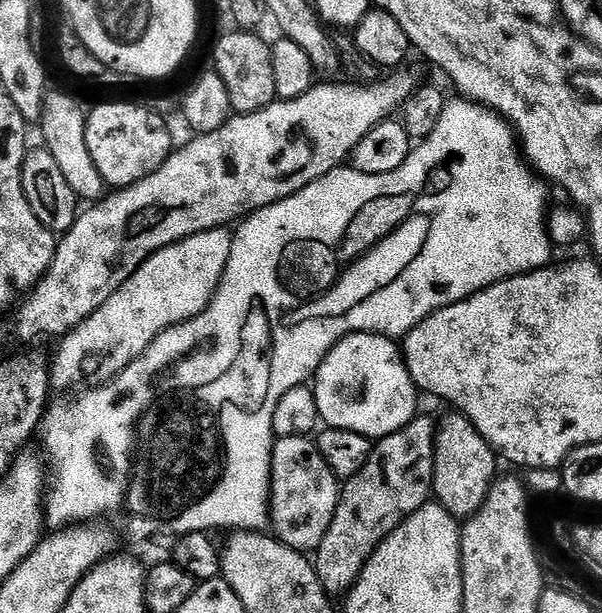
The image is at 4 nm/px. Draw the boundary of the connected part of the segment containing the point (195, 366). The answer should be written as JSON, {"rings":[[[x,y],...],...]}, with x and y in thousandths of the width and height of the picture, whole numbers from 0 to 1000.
{"rings":[[[757,163],[741,170],[736,189],[713,225],[681,241],[679,256],[663,279],[643,279],[643,285],[603,285],[585,272],[561,272],[498,308],[490,320],[473,321],[455,334],[414,349],[392,369],[384,416],[364,468],[350,494],[329,517],[271,540],[234,582],[224,584],[186,622],[143,633],[143,641],[125,649],[116,661],[108,654],[91,654],[80,662],[71,682],[71,706],[75,700],[80,750],[85,754],[85,796],[75,819],[75,848],[83,865],[100,866],[118,856],[153,852],[166,837],[178,834],[203,837],[209,869],[228,883],[264,873],[296,876],[307,869],[339,869],[354,863],[439,865],[449,855],[447,783],[457,718],[457,664],[463,651],[477,644],[477,638],[508,626],[525,610],[537,586],[571,550],[585,543],[635,543],[638,550],[671,551],[674,543],[719,515],[726,506],[774,491],[777,485],[801,478],[841,452],[862,452],[867,445],[884,445],[887,439],[902,439],[914,431],[915,395],[907,374],[905,338],[912,328],[914,303],[890,281],[875,274],[862,241],[862,225],[852,206],[832,186],[794,171],[791,165]]]}

